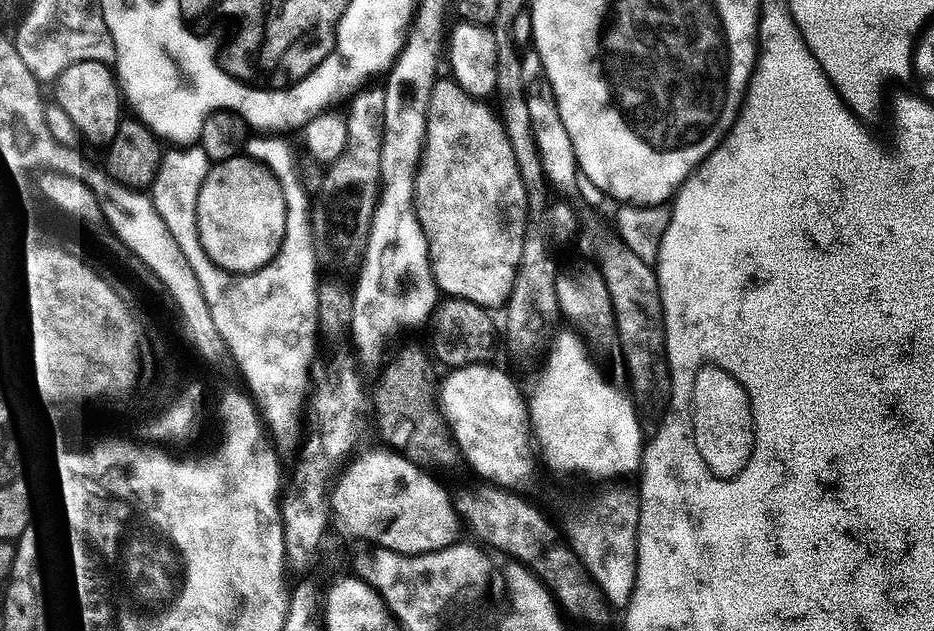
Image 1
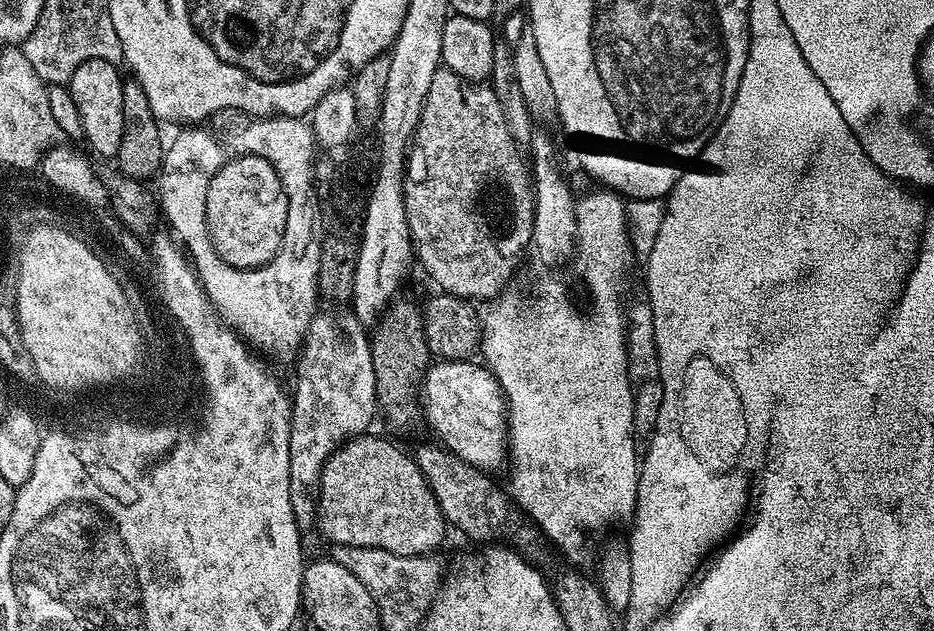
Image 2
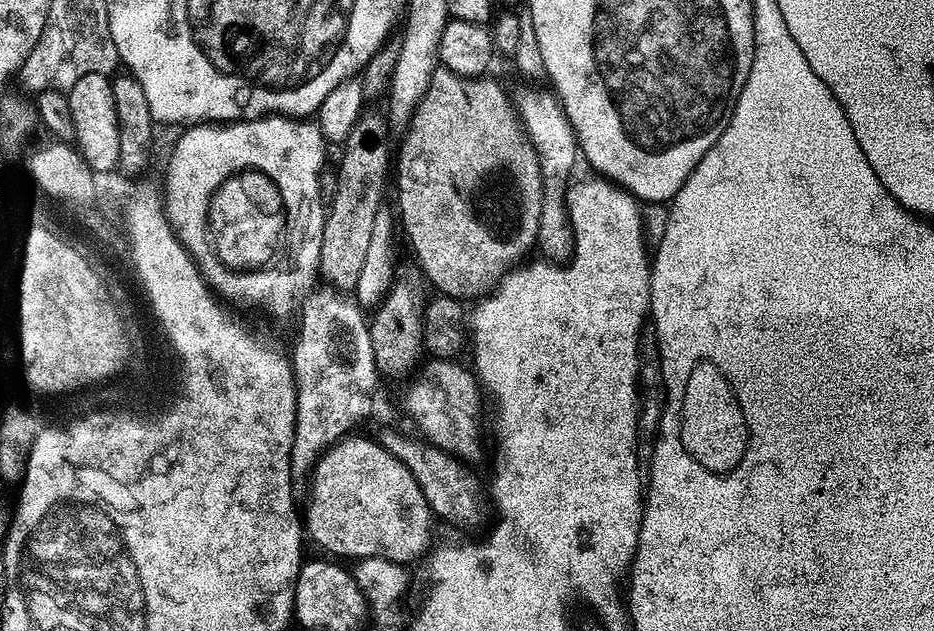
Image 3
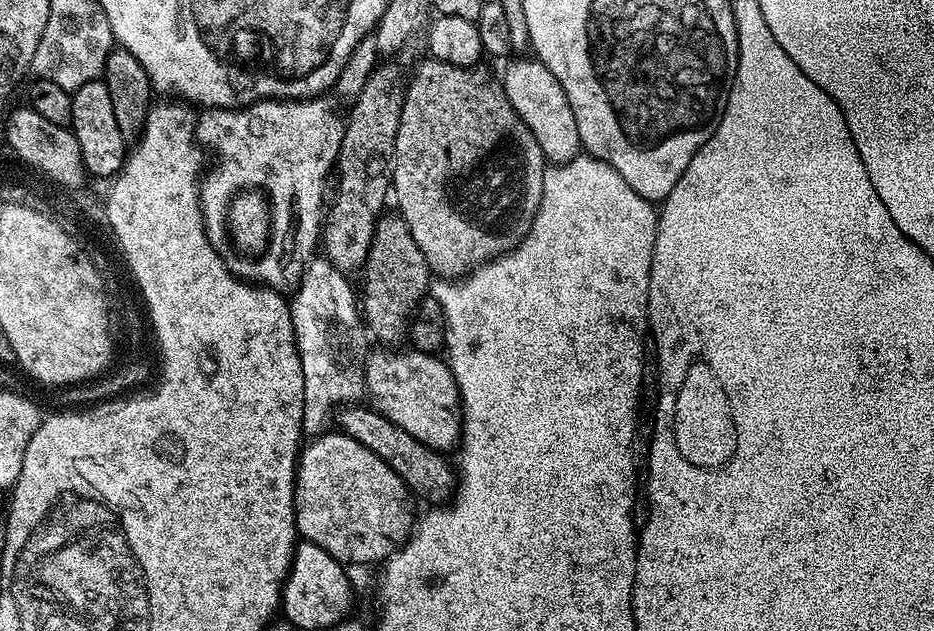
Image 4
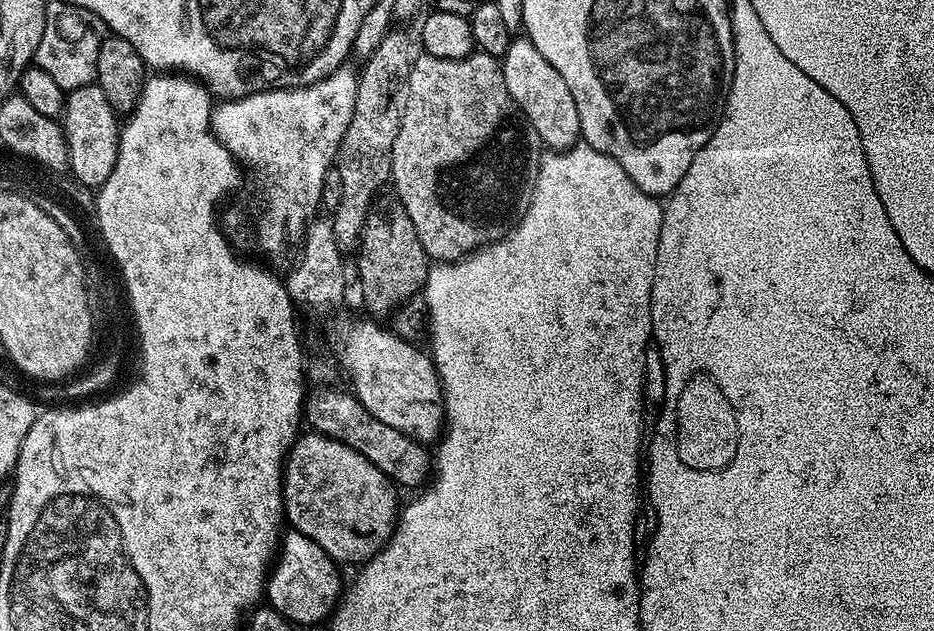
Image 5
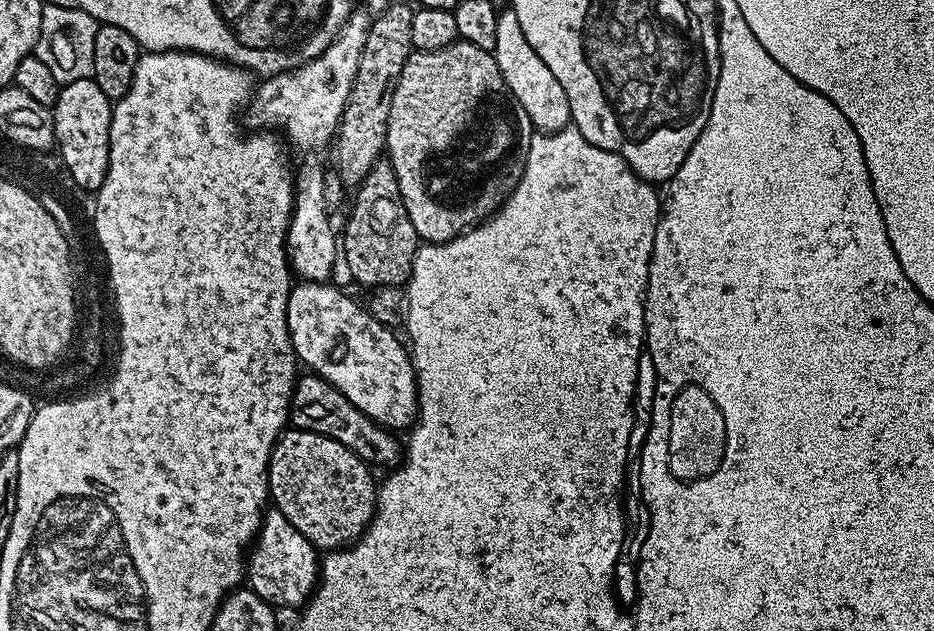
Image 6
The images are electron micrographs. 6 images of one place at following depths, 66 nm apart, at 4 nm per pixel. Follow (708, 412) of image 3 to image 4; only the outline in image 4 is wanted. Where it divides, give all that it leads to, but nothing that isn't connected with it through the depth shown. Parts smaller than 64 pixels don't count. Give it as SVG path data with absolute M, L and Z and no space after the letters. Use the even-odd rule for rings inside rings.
M703 362L688 365L688 373L676 391L672 422L678 446L678 451L672 456L682 462L697 466L723 466L743 457L738 451L738 430L735 415L730 410L728 385Z

